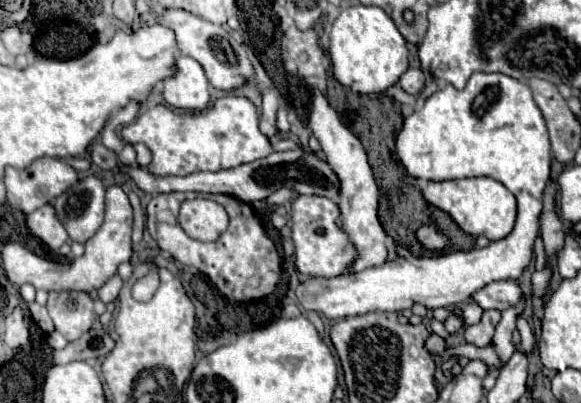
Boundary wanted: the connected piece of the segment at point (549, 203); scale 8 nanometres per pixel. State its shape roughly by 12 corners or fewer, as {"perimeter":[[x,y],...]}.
{"perimeter":[[556,187],[544,193],[540,233],[548,261],[564,241],[562,221],[554,213]]}

